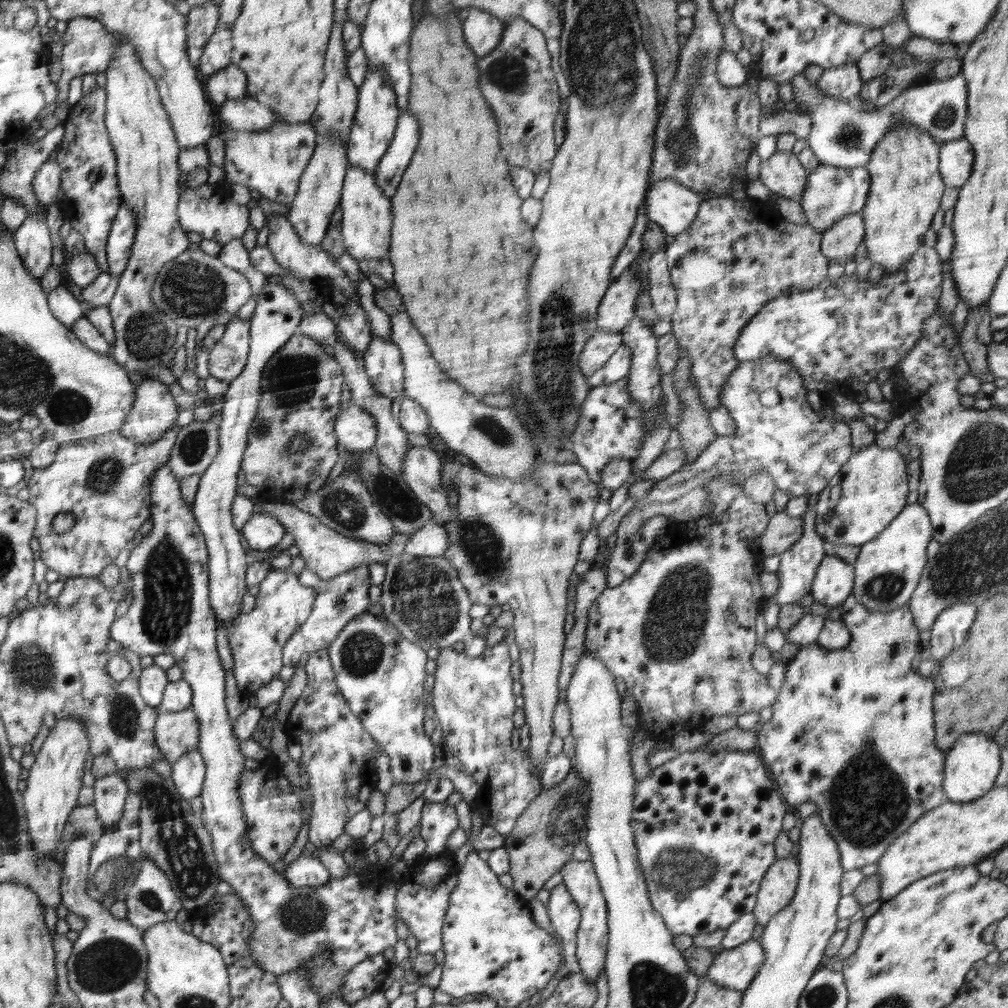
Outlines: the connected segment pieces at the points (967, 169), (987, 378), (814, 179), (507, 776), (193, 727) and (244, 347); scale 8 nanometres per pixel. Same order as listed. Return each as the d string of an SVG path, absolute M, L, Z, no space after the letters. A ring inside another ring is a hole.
M964 137L940 144L939 173L946 187L961 187L972 172L974 151Z
M987 305L969 309L966 324L959 335L959 343L970 368L969 375L979 378L982 383L993 381L994 377L987 368L987 352L993 343L990 330L992 316Z
M826 164L818 165L816 170L809 172L807 186L800 200L807 224L823 232L842 217L861 212L868 198L870 183L870 173L866 167L844 169Z
M504 640L486 647L480 656L468 658L466 654L455 651L452 647L441 649L436 658L433 675L432 708L434 720L442 730L443 748L452 748L454 755L462 763L465 770L472 775L480 787L473 806L482 815L486 825L491 826L498 834L508 837L517 818L526 807L543 791L540 781L540 769L532 763L528 750L512 750L513 715L516 712L514 694L512 693L513 678L511 675L512 661L508 655L508 645Z
M192 707L160 714L156 719L156 746L168 763L198 748L200 742L199 720Z
M234 315L225 325L223 338L209 350L208 372L210 376L231 383L247 366L250 356L250 319L240 319Z

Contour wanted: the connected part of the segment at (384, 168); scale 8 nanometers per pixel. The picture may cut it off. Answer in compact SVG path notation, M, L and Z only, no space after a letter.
M405 110L399 116L392 142L374 172L377 185L388 198L396 194L396 188L402 180L406 166L410 164L416 144L418 144L418 122Z

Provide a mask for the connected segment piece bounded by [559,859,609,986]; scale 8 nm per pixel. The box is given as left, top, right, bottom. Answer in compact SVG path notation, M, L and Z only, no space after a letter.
M570 859L559 872L562 874L562 883L568 889L581 912L581 921L579 922L576 939L576 956L586 982L596 986L598 972L604 968L609 939L607 901L603 895L591 860L577 861L576 859Z

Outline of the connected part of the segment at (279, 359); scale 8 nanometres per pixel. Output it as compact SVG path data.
M295 333L268 361L263 378L266 382L264 400L261 390L259 410L249 429L249 444L243 460L245 481L250 486L256 486L258 495L265 500L281 500L298 504L306 494L314 494L326 482L330 470L338 460L335 421L342 408L345 377L335 357L327 350L323 350L316 339Z

